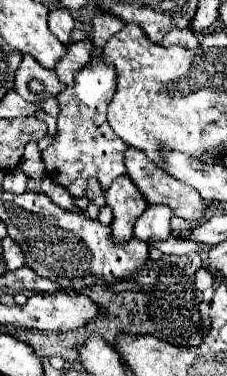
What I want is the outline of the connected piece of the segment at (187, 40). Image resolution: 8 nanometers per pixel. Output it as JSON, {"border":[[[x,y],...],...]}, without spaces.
{"border":[[[170,29],[164,39],[162,45],[180,45],[186,49],[194,49],[198,45],[198,39],[194,37],[192,31],[184,31],[184,29]]]}

